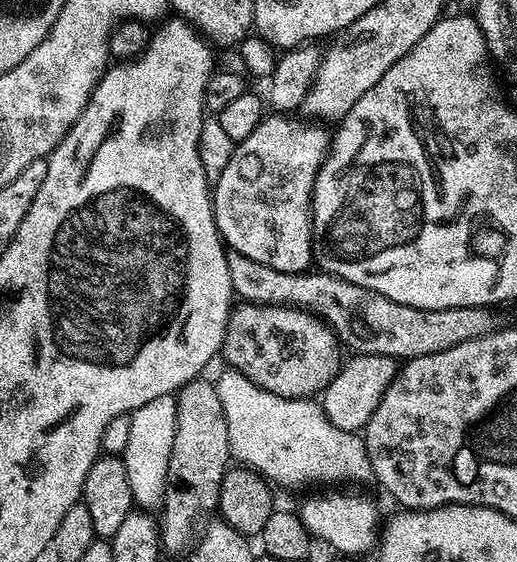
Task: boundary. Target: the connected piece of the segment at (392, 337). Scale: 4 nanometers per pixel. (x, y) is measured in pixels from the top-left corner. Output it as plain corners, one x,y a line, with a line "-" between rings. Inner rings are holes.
228,251
230,285
235,298
245,303
270,307
293,307
324,320
349,352
362,355
385,355
397,361
417,359
430,353
442,353
462,341
489,335
494,329
492,313
486,307
451,307
450,309
414,309
362,285
354,285
327,273
282,273
270,265
258,265
242,253

